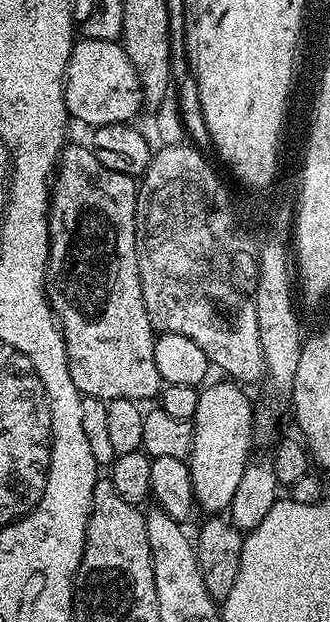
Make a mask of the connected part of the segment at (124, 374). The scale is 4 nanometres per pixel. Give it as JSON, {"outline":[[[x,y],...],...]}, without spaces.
{"outline":[[[71,143],[64,148],[59,159],[57,172],[53,177],[53,184],[49,189],[49,204],[47,206],[49,255],[47,256],[47,268],[45,270],[45,292],[51,302],[53,316],[59,322],[59,327],[63,331],[63,342],[67,348],[69,375],[79,393],[86,397],[101,398],[106,402],[117,398],[129,398],[138,401],[145,401],[145,399],[151,398],[152,400],[159,395],[163,382],[153,360],[156,334],[151,328],[151,320],[143,302],[143,289],[136,283],[139,280],[139,252],[135,246],[135,195],[137,181],[136,178],[128,177],[125,173],[118,173],[109,167],[105,167],[96,159],[92,150],[86,144],[83,145]]]}

